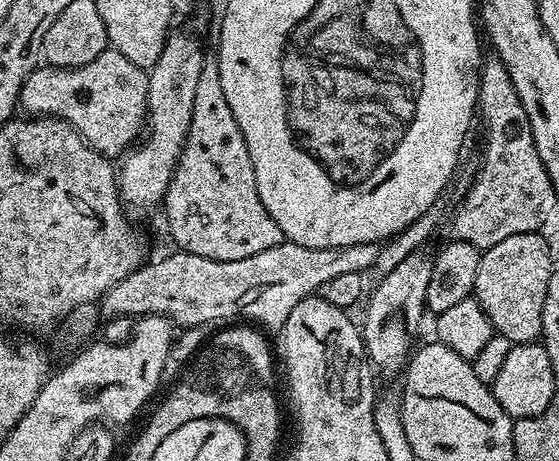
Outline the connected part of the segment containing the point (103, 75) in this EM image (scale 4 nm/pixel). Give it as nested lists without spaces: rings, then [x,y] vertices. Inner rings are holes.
[[[108,49],[100,53],[96,61],[88,61],[88,65],[37,66],[24,81],[18,102],[27,116],[63,119],[81,133],[83,141],[92,149],[114,161],[125,156],[139,142],[147,126],[149,80],[143,67],[132,65],[124,53]]]

